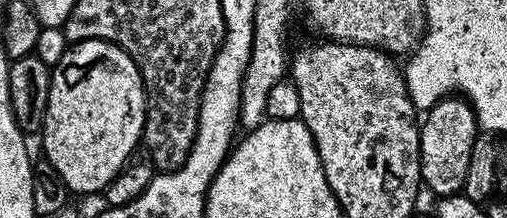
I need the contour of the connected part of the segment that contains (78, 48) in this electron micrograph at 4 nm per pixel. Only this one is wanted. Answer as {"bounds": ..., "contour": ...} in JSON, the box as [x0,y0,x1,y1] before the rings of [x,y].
{"bounds":[42,39,148,195],"contour":[[[87,39],[81,43],[73,43],[68,48],[68,52],[58,61],[55,67],[51,68],[52,80],[50,81],[50,93],[46,101],[46,121],[42,132],[44,139],[43,158],[56,170],[56,175],[68,187],[69,192],[80,195],[92,195],[103,192],[104,188],[114,181],[114,177],[124,168],[126,161],[131,157],[133,151],[141,146],[142,136],[144,133],[144,110],[148,107],[148,101],[144,94],[144,82],[140,76],[140,70],[134,65],[134,61],[120,47],[114,46],[113,43],[107,43],[101,39]]]}

